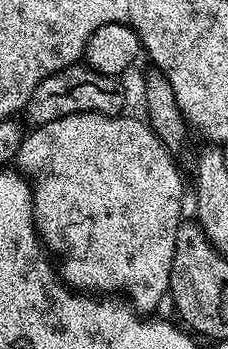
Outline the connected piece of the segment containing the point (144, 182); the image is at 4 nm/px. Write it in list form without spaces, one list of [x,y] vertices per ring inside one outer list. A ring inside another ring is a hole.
[[[81,112],[68,114],[64,118],[56,118],[47,124],[37,125],[27,131],[24,142],[18,151],[17,171],[21,172],[30,182],[34,194],[34,226],[38,230],[42,243],[55,257],[62,256],[60,275],[71,288],[83,294],[121,294],[129,299],[135,309],[142,314],[150,314],[154,307],[163,299],[167,299],[172,274],[172,258],[176,250],[176,230],[184,219],[182,213],[182,176],[178,173],[175,153],[170,152],[160,142],[145,119],[137,120],[134,116],[119,114],[105,116],[99,112]]]

